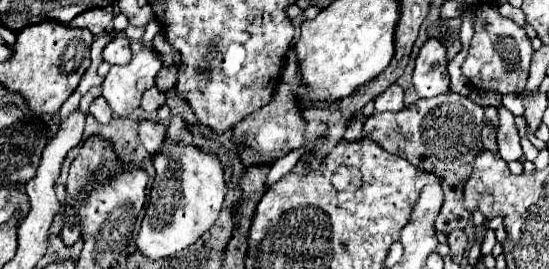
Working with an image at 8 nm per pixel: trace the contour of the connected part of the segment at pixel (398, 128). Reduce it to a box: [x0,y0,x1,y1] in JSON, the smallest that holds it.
[363,92,483,234]

